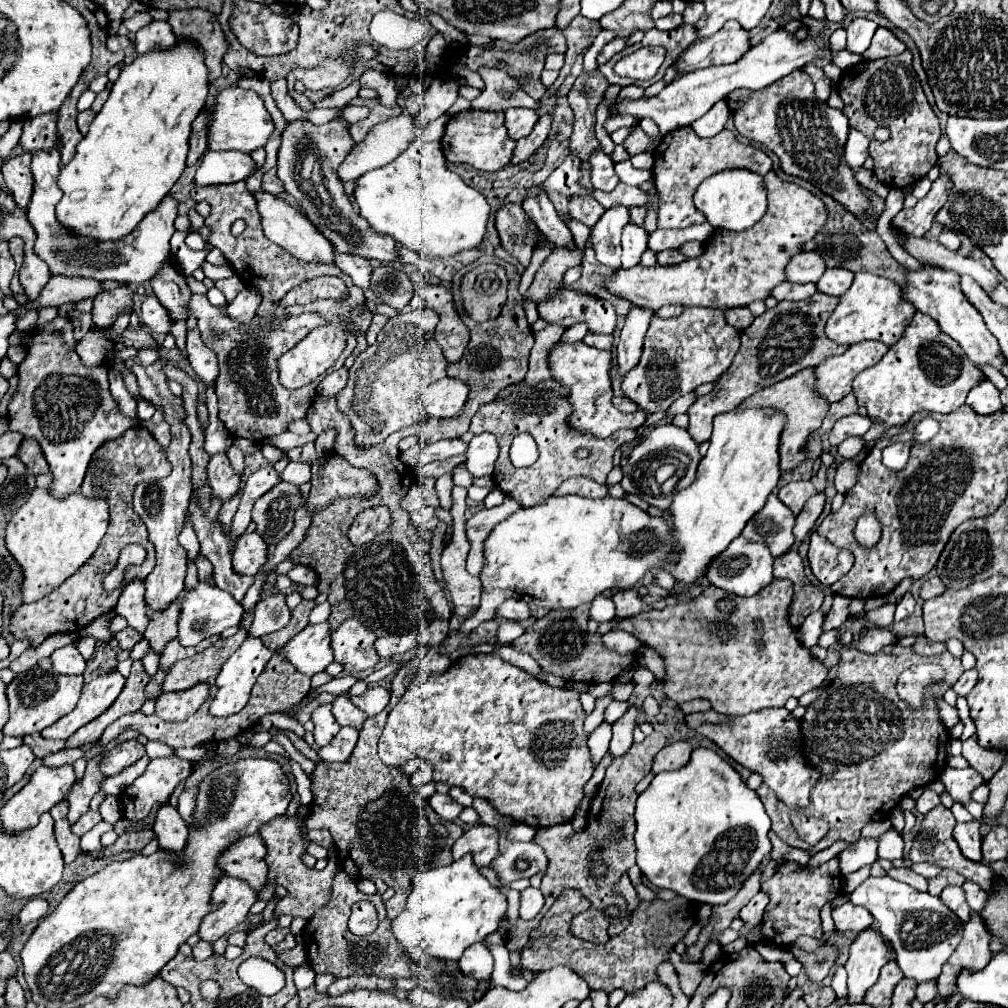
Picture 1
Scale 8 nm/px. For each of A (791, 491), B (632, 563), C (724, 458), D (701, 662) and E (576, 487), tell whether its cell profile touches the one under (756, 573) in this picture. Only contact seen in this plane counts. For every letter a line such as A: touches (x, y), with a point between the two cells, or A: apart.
A: apart
B: apart
C: touches (718, 554)
D: touches (739, 595)
E: apart

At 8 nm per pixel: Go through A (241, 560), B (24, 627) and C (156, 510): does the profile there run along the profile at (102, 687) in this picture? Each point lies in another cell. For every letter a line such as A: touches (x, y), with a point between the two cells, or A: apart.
A: apart
B: apart
C: apart

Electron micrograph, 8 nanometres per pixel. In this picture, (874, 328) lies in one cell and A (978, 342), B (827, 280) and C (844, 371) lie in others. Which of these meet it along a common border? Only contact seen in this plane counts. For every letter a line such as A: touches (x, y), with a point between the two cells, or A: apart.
A: touches (907, 299)
B: touches (850, 285)
C: touches (870, 339)

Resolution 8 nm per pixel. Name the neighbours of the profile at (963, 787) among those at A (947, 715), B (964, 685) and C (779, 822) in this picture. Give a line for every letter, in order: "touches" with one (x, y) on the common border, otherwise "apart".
A: apart
B: apart
C: touches (941, 772)

